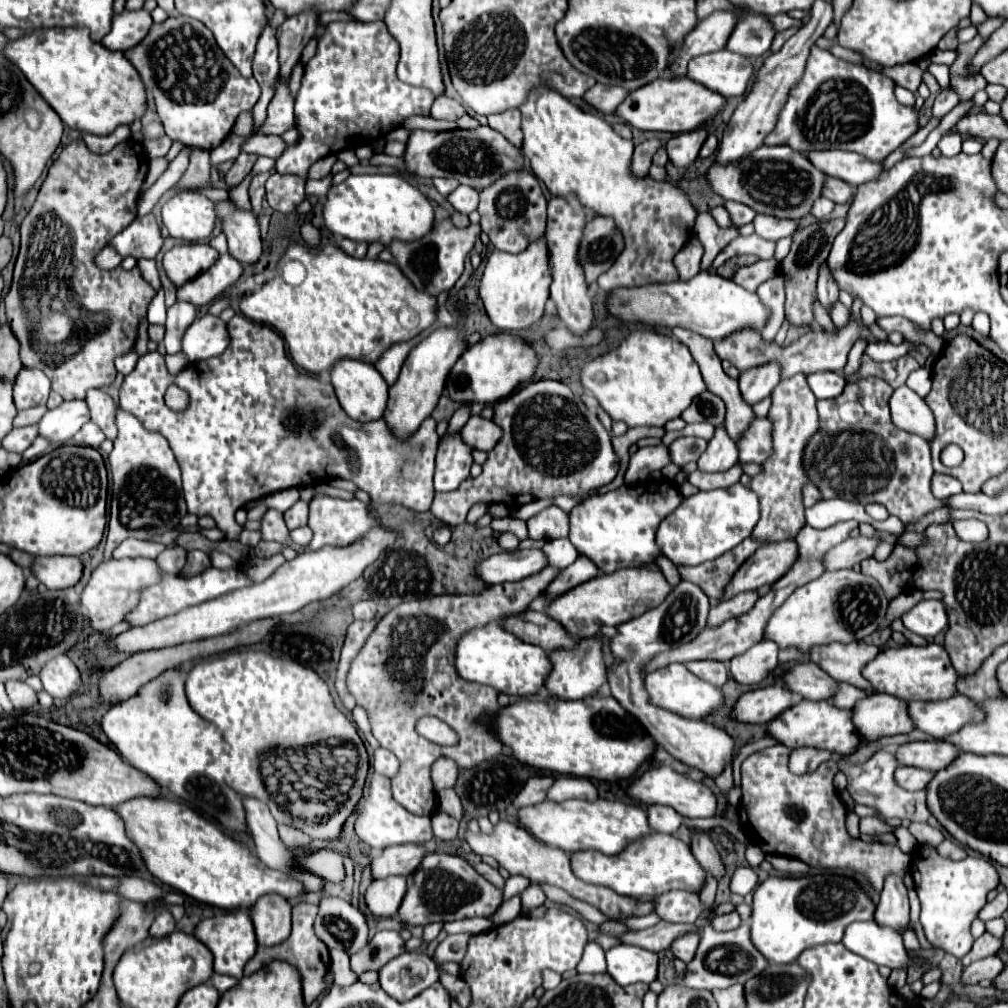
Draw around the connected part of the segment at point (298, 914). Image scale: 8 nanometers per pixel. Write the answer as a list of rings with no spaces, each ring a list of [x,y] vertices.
[[[296,903],[294,905],[294,913],[292,913],[292,933],[286,941],[282,941],[282,945],[274,945],[274,949],[262,949],[262,945],[256,949],[254,957],[246,963],[244,975],[254,973],[254,969],[262,969],[264,965],[268,965],[274,959],[282,959],[292,963],[294,967],[300,969],[302,973],[302,991],[304,991],[304,1003],[312,1005],[324,991],[328,991],[332,985],[326,983],[326,975],[328,975],[328,965],[330,965],[330,955],[328,955],[328,947],[322,945],[322,941],[318,941],[318,937],[314,935],[314,917],[316,911],[312,911],[314,907],[310,907],[310,903]]]

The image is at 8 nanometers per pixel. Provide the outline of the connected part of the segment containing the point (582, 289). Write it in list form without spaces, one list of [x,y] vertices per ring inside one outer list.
[[[574,195],[568,197],[554,197],[548,203],[548,227],[546,227],[546,243],[550,249],[550,267],[552,267],[552,285],[550,285],[550,299],[556,303],[556,311],[560,321],[568,327],[568,331],[576,337],[586,335],[594,325],[594,309],[588,297],[588,287],[582,275],[582,267],[578,263],[578,245],[582,237],[586,217],[584,207],[578,203]]]

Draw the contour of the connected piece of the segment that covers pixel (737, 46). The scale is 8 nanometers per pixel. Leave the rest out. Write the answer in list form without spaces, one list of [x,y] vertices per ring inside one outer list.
[[[748,13],[742,21],[738,21],[734,33],[728,39],[726,49],[758,57],[770,49],[774,35],[776,33],[774,29],[770,29],[770,21],[766,21],[766,15]]]

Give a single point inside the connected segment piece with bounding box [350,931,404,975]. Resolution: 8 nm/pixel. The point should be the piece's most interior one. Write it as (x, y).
(386, 944)

